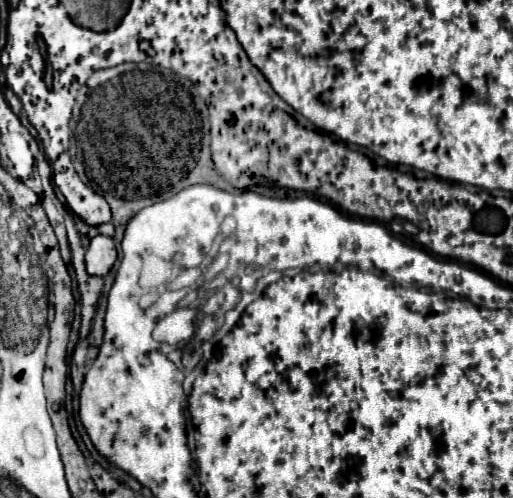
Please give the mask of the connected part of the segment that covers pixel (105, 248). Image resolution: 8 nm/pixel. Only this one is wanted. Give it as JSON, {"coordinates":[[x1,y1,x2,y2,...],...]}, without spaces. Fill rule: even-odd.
{"coordinates":[[94,236,86,248,86,270,92,276,106,276,116,262,116,246,110,236]]}

